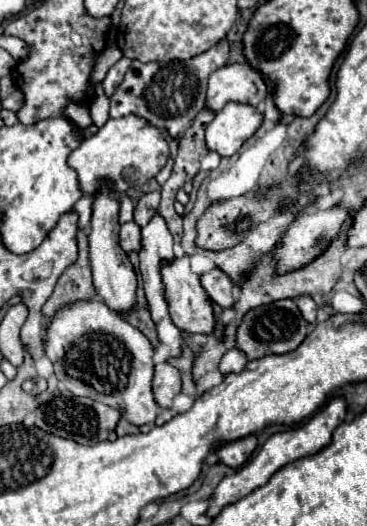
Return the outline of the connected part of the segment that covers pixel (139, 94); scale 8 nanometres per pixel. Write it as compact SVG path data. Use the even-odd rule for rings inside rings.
M223 38L217 46L213 46L211 50L199 56L193 56L187 62L143 64L133 60L131 68L125 74L125 80L119 84L119 88L111 96L111 118L137 114L147 122L165 128L171 138L181 136L183 130L193 122L193 118L205 106L209 74L229 62L229 52L231 52L229 42Z

